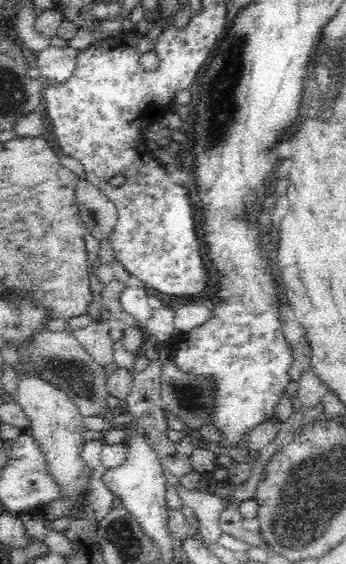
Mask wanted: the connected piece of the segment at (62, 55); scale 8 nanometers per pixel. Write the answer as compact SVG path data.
M48 46L38 51L36 75L45 81L64 81L72 77L75 71L77 50L72 47Z

